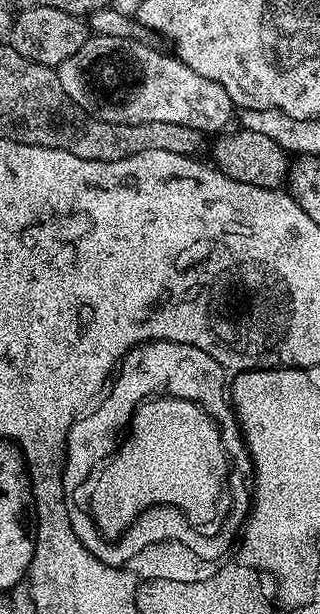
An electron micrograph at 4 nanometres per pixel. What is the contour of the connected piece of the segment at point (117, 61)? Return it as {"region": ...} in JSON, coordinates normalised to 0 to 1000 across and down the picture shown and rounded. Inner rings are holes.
{"region":[[[288,55],[178,111],[203,151],[241,171],[356,200],[541,197],[541,204],[591,204],[638,217],[694,215],[728,174],[706,145],[653,125],[628,125],[628,119],[603,119],[544,88],[506,90],[434,68],[431,62]]]}

